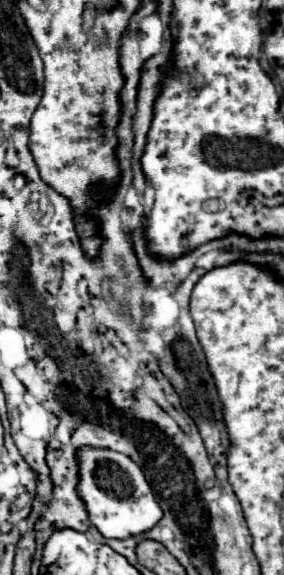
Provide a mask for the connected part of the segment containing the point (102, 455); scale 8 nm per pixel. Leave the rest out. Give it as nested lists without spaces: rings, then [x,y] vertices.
[[[84,447],[78,453],[80,485],[78,493],[88,509],[92,525],[108,539],[128,539],[150,531],[160,519],[162,509],[142,473],[142,469],[126,455],[110,449]]]

